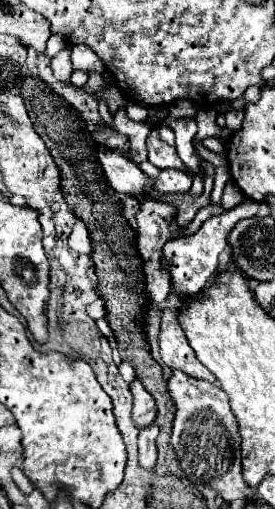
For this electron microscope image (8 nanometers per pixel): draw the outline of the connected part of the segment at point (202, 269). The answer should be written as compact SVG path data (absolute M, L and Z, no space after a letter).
M247 199L243 205L237 205L235 209L225 211L225 215L207 219L209 225L204 223L192 236L169 241L163 249L163 263L171 271L171 293L175 293L177 297L189 297L189 295L199 293L205 287L205 283L209 281L209 277L215 275L215 271L219 267L217 257L227 247L227 237L229 237L231 229L237 225L237 221L255 217L257 209L259 209L259 205L255 205L255 201L251 201L251 199Z

